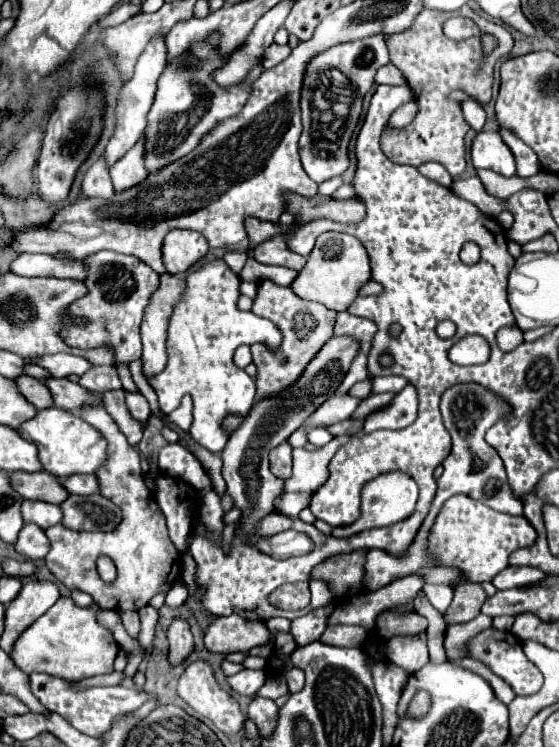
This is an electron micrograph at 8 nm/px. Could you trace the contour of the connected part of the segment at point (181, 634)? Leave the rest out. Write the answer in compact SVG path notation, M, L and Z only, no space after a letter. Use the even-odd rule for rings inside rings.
M174 618L168 628L168 640L170 640L170 664L176 666L182 660L186 660L194 648L188 620Z

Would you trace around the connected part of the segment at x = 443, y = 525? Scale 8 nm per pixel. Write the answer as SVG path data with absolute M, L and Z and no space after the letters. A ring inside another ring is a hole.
M454 496L444 504L436 518L430 534L430 550L440 558L442 566L456 566L466 574L468 582L480 584L490 582L500 570L504 570L508 566L508 556L514 550L534 544L534 540L536 530L528 524L526 518L520 522L520 518L500 514L468 496ZM516 522L522 528L516 528Z

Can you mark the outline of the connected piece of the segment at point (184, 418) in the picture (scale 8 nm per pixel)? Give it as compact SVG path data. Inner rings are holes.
M184 396L182 398L182 404L172 412L172 414L168 414L168 418L174 422L174 424L178 424L182 430L190 430L190 424L192 424L192 400L190 400L190 396Z

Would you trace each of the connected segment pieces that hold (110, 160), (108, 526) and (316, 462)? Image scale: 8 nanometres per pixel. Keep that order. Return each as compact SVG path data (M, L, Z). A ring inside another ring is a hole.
M156 34L148 42L148 46L144 48L144 52L140 54L140 58L136 62L134 76L130 78L130 82L124 84L124 88L120 92L120 98L118 98L118 116L116 116L118 118L118 126L114 130L114 138L106 146L106 166L108 168L112 168L138 142L138 138L142 136L142 132L144 132L144 120L146 120L148 108L152 106L152 96L156 92L156 80L160 78L162 70L166 68L166 54L168 54L168 48L166 48L164 36Z
M102 494L96 496L70 496L62 506L64 520L62 524L70 530L98 530L110 532L120 520L122 512Z
M350 436L334 438L330 444L306 450L306 448L294 448L294 470L292 476L284 482L284 492L316 492L330 476L328 464L338 448L350 442Z

